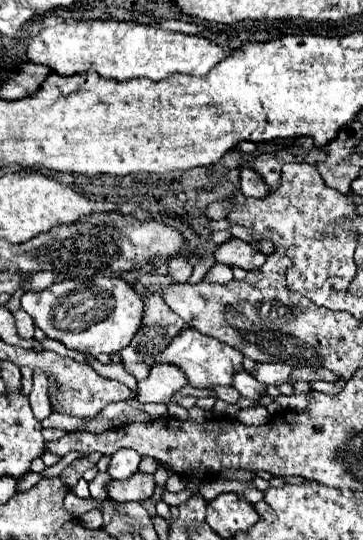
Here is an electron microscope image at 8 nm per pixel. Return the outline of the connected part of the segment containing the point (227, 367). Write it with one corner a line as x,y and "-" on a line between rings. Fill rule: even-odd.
184,329
170,345
156,357
156,363
172,363
184,369
188,383
192,387
212,387
212,385
232,385
232,377
236,371
242,369
242,353
238,349
232,349
224,343
220,343
214,337
202,335
196,329

